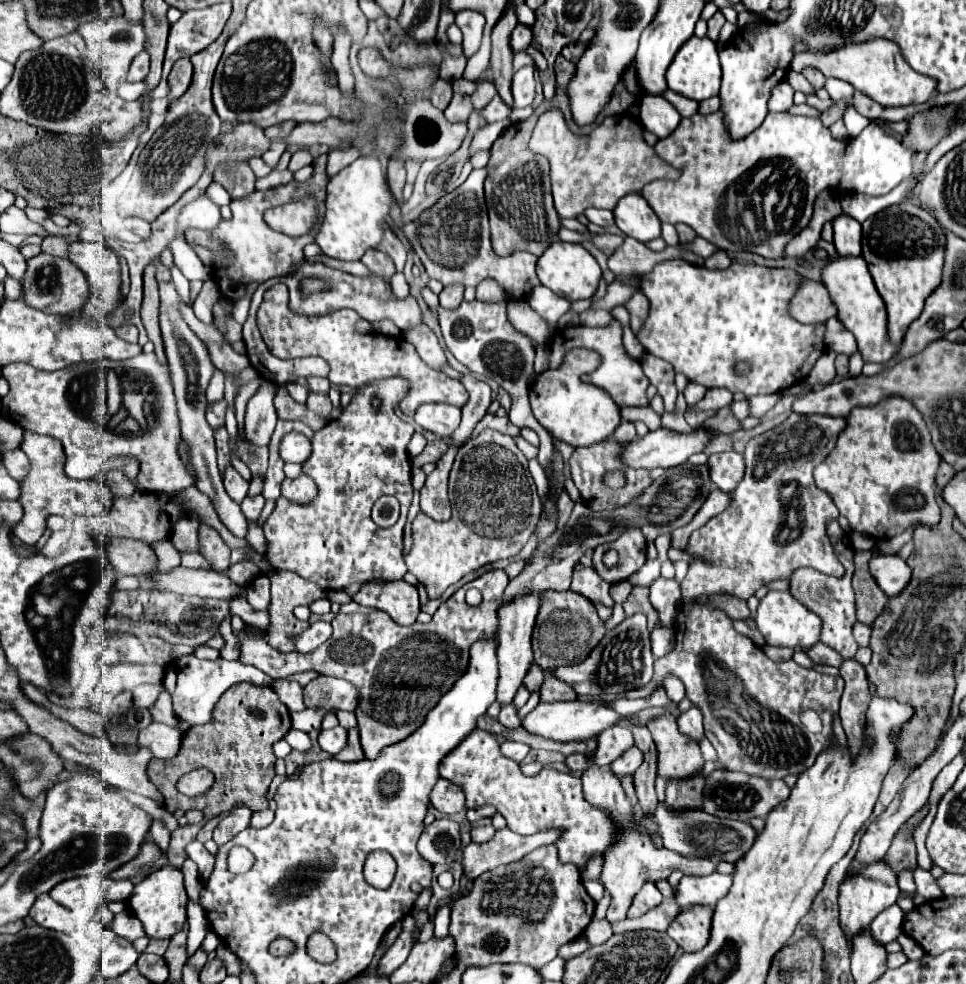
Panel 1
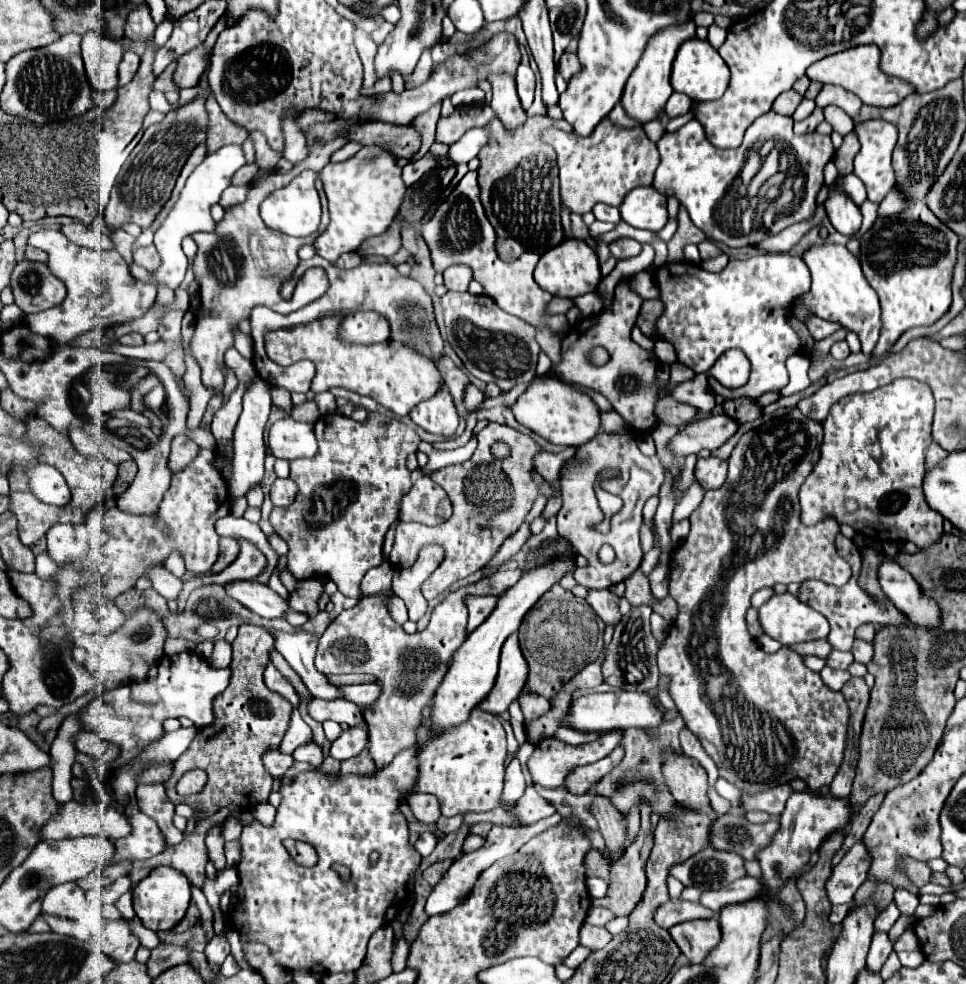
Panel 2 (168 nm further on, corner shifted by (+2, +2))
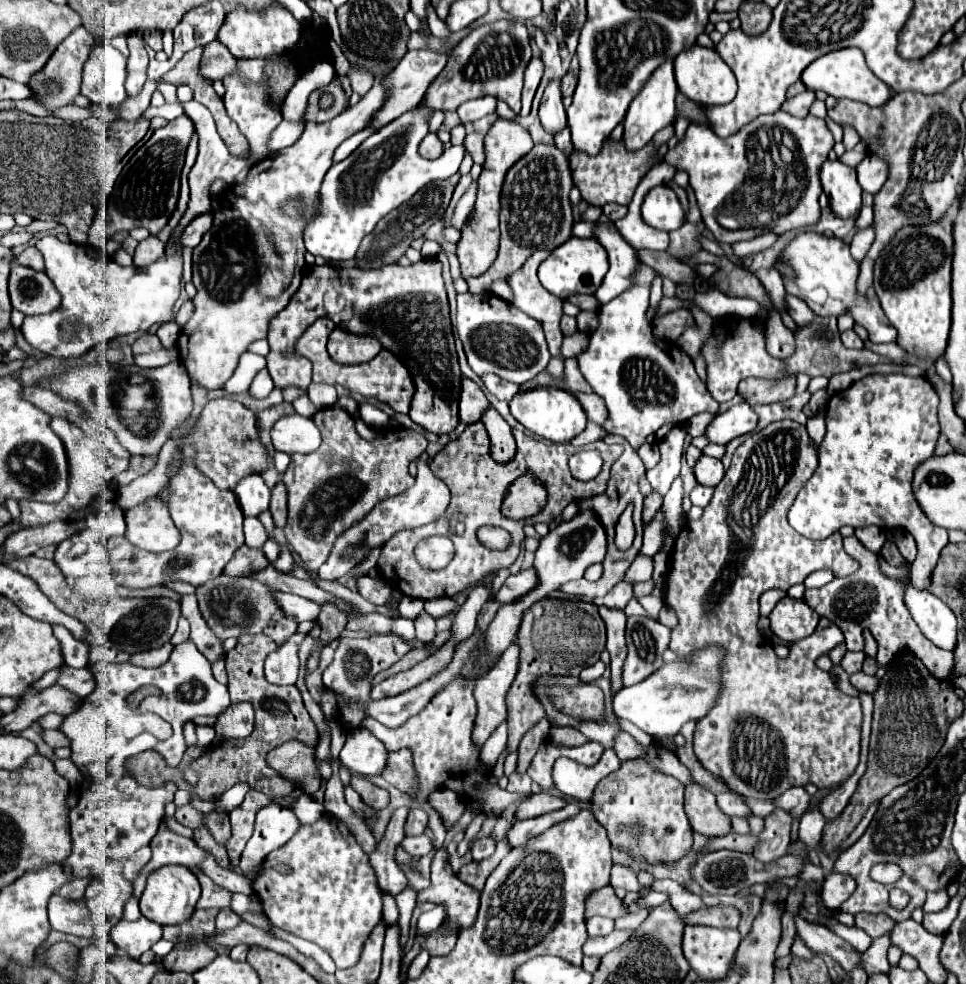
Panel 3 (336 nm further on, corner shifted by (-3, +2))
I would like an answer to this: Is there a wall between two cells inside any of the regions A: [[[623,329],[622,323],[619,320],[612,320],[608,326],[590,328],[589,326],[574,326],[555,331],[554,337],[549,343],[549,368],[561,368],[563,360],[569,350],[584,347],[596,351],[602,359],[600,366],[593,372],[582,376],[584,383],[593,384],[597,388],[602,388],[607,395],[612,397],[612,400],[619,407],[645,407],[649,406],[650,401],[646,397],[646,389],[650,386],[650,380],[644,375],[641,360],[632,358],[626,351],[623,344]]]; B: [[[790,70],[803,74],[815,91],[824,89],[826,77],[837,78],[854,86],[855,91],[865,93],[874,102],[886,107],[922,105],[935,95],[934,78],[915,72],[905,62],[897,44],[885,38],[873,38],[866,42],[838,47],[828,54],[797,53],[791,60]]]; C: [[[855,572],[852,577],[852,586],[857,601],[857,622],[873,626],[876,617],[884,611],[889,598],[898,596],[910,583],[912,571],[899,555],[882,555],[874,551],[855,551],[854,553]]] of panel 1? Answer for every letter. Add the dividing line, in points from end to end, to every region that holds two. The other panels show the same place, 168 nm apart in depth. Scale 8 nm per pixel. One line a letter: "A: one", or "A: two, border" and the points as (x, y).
A: one
B: two, border (800, 72), (810, 66), (814, 67), (825, 77)
C: two, border (874, 552), (868, 562), (869, 571), (877, 585), (889, 597)

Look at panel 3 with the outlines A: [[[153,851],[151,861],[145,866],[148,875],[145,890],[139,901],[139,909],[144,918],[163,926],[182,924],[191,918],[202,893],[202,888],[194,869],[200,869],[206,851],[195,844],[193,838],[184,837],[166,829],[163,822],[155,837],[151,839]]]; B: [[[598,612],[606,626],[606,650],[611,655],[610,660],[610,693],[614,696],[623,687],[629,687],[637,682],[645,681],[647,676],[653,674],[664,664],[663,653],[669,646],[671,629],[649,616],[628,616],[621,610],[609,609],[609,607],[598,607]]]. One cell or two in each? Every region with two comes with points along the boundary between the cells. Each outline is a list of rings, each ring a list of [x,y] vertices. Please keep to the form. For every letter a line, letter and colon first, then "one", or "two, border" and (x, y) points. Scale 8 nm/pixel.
A: two, border (193, 869), (190, 866), (179, 863), (168, 863), (156, 867), (151, 872)
B: two, border (626, 617), (624, 638), (627, 652), (621, 673), (624, 686)

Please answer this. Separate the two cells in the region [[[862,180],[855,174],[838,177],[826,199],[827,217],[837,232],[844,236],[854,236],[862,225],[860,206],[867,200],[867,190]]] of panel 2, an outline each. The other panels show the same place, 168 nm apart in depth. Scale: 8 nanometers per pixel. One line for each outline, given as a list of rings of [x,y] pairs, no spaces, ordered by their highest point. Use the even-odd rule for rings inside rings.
[[[846,174],[846,176],[841,177],[840,189],[844,191],[856,204],[861,206],[865,200],[867,200],[867,190],[865,188],[862,180],[858,178],[855,174]]]
[[[841,177],[837,178],[829,198],[826,199],[827,217],[837,232],[844,236],[854,236],[862,225],[860,207],[840,189]]]

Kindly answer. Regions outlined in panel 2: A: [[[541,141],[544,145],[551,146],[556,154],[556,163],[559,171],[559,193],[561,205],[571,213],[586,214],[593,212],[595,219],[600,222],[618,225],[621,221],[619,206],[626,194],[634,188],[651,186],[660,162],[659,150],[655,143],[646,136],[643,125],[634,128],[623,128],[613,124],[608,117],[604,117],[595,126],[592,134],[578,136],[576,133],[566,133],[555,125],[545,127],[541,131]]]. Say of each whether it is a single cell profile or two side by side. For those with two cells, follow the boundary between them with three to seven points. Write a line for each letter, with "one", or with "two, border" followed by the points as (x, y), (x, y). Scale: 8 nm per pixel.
A: two, border (618, 207), (599, 202), (591, 210)

